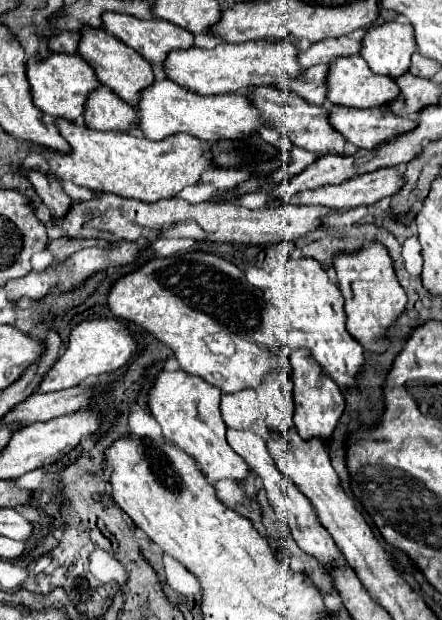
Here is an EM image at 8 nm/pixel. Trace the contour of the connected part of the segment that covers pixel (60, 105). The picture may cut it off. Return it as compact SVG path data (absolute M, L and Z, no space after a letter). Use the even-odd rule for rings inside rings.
M54 51L48 53L48 57L44 59L40 55L32 55L26 63L26 77L30 83L34 105L52 117L64 117L68 121L76 121L82 115L88 93L98 85L94 69L80 55Z

